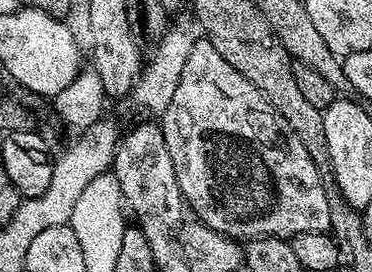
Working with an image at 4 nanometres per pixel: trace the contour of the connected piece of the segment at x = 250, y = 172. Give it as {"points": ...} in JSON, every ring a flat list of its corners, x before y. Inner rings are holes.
{"points":[[200,42,195,45,194,51,186,62,186,70,180,76,178,90,174,90,174,98,162,117,162,127,166,146,170,150,172,159,176,161,177,172,180,173,180,189,184,191,185,201,191,207,192,204,196,207,196,212,200,215,197,217,215,232,225,234,241,232,244,238,251,237,253,234,275,234,281,238,292,238,299,232,328,232,331,229,330,202,326,198,324,183,318,166,314,166,314,158,310,158,306,146,302,144,302,138,290,126,290,122,286,122,284,115,273,106,268,97,240,74,230,62,226,62,226,58,210,42]]}

